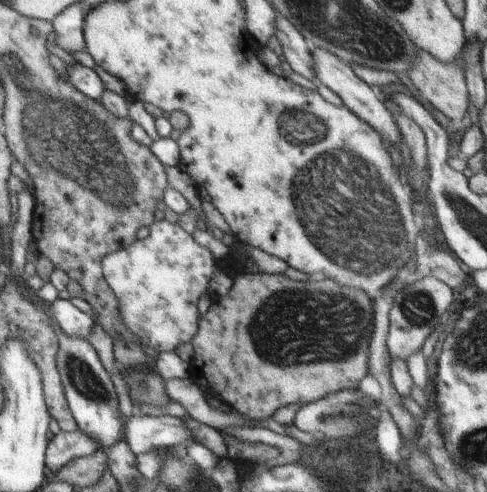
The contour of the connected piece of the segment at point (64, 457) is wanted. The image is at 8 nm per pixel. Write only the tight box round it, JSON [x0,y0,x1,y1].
[47,430,103,475]

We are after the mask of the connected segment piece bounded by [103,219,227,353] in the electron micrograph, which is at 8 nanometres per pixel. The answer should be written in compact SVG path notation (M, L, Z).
M156 220L148 229L147 237L136 238L129 246L104 256L104 280L116 296L118 316L141 344L158 353L175 351L180 344L193 342L198 330L196 306L208 290L208 280L216 271L227 273L220 268L220 260L216 260L208 248L200 246L178 223Z

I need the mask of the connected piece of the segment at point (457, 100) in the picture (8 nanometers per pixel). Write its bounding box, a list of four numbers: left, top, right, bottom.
[407,49,469,122]

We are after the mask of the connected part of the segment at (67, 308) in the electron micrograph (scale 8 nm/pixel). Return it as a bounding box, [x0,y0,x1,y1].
[51,298,95,339]

